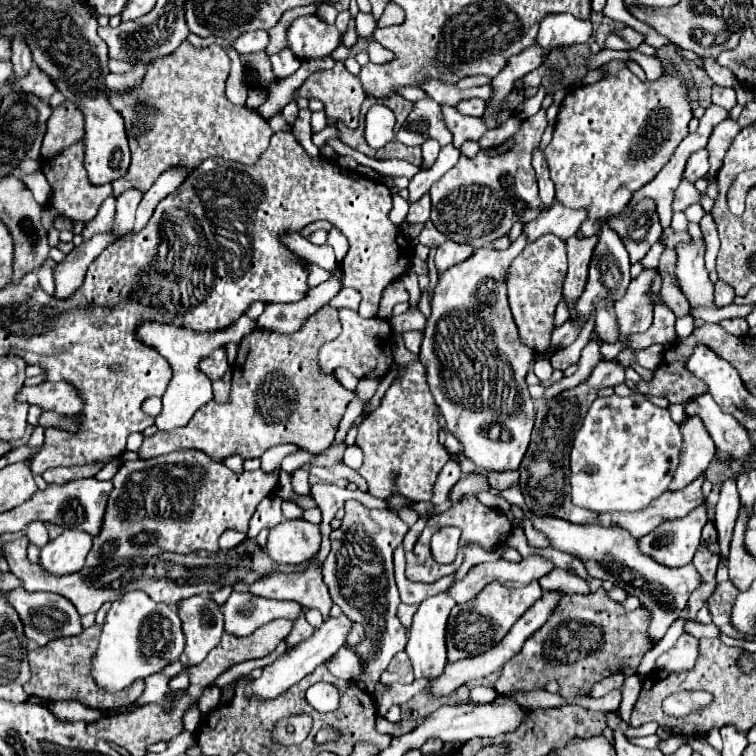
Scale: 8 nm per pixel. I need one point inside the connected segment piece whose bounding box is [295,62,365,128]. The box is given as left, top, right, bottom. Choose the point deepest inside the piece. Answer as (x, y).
(341, 92)

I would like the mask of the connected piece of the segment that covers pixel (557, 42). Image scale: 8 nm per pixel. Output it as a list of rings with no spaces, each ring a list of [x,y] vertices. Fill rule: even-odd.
[[[551,14],[541,20],[537,32],[537,44],[547,48],[563,48],[579,42],[587,42],[591,36],[591,22],[569,14]]]

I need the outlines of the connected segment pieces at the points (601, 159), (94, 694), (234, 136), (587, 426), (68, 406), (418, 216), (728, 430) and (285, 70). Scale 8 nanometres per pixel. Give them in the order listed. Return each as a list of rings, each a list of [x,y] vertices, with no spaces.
[[[611,60],[609,64],[605,64],[605,68],[607,76],[603,80],[579,86],[565,96],[559,106],[553,140],[545,148],[557,202],[567,208],[583,208],[587,212],[587,218],[575,236],[595,236],[609,216],[619,214],[633,198],[633,192],[653,180],[669,162],[673,150],[689,134],[687,124],[693,118],[691,106],[685,98],[687,92],[683,80],[675,72],[665,70],[665,76],[661,76],[659,80],[641,82],[621,60]]]
[[[91,626],[91,628],[85,628],[77,636],[57,638],[57,640],[51,640],[49,644],[45,644],[41,648],[31,650],[29,652],[31,680],[25,684],[25,692],[29,696],[37,696],[37,698],[43,698],[47,702],[79,700],[81,704],[95,708],[95,710],[101,710],[101,712],[133,704],[143,692],[143,680],[137,680],[135,684],[131,684],[129,688],[125,688],[121,692],[107,694],[101,688],[97,688],[97,684],[93,682],[93,678],[89,674],[89,664],[91,664],[95,650],[97,650],[99,634],[101,634],[101,626]]]
[[[189,40],[177,48],[177,52],[163,56],[161,60],[151,60],[147,66],[147,72],[141,80],[141,84],[135,88],[135,92],[125,92],[125,94],[115,94],[107,90],[109,102],[115,104],[117,112],[121,112],[125,120],[125,130],[129,138],[129,148],[131,148],[131,166],[129,172],[111,183],[113,196],[123,194],[125,190],[139,190],[145,194],[153,182],[159,178],[159,174],[171,170],[171,168],[187,168],[189,172],[199,168],[199,164],[207,158],[223,158],[227,162],[239,162],[239,164],[251,165],[259,154],[269,146],[271,138],[271,128],[259,112],[235,106],[225,98],[225,82],[229,78],[231,70],[231,60],[225,54],[225,50],[219,44],[207,46],[207,48],[197,48]]]
[[[633,392],[625,398],[613,394],[609,398],[597,398],[583,418],[581,428],[575,434],[571,456],[569,456],[569,484],[571,502],[591,512],[635,512],[647,506],[653,498],[661,496],[677,468],[681,452],[681,432],[671,420],[667,408],[659,408],[647,400],[647,396]]]
[[[43,382],[39,386],[23,386],[17,392],[17,402],[27,402],[39,406],[41,410],[51,410],[57,414],[73,416],[83,408],[81,398],[67,382]]]
[[[425,194],[421,200],[409,204],[409,212],[405,216],[405,222],[427,222],[429,220],[429,212],[431,212],[431,198],[429,194]]]
[[[703,394],[687,402],[685,412],[689,416],[701,416],[707,432],[711,434],[719,450],[719,458],[725,464],[729,464],[729,458],[741,458],[745,454],[751,454],[753,446],[749,442],[747,430],[737,424],[731,414],[721,412],[721,408],[713,402],[711,394]]]
[[[289,50],[279,60],[277,60],[277,56],[271,56],[271,66],[273,66],[275,80],[283,80],[283,78],[291,76],[299,68],[299,64],[301,64],[301,60],[297,56],[293,56],[293,52],[289,52]]]

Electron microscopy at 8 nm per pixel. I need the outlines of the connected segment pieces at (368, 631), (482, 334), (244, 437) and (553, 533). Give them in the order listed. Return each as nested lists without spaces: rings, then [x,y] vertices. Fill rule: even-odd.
[[[347,500],[345,518],[341,526],[331,532],[331,552],[323,564],[323,580],[331,600],[349,620],[365,628],[365,638],[353,646],[353,652],[365,662],[365,670],[359,674],[357,684],[369,694],[373,694],[391,658],[407,644],[407,632],[397,618],[399,592],[393,578],[393,550],[403,542],[407,530],[409,526],[391,508],[369,510],[357,500]]]
[[[523,234],[507,248],[493,250],[491,246],[479,248],[469,260],[445,270],[439,274],[437,286],[431,298],[431,316],[427,318],[423,330],[423,344],[419,352],[419,360],[425,366],[425,378],[433,398],[447,422],[447,432],[453,434],[461,446],[465,458],[469,458],[481,470],[517,470],[529,440],[535,422],[535,404],[527,392],[525,374],[529,370],[529,362],[533,360],[533,350],[519,340],[519,332],[507,302],[505,274],[515,256],[525,248]],[[491,424],[501,424],[509,432],[509,440],[491,440],[487,430]]]
[[[323,306],[317,314],[313,314],[301,326],[299,332],[289,334],[289,336],[275,334],[275,332],[269,332],[269,330],[263,330],[263,328],[255,328],[239,344],[239,354],[237,354],[237,360],[235,360],[235,366],[233,366],[235,372],[233,372],[233,380],[231,380],[229,402],[219,404],[219,402],[211,400],[195,412],[195,416],[189,420],[187,426],[169,430],[169,432],[157,432],[157,434],[145,438],[141,448],[137,450],[139,458],[149,460],[149,458],[163,456],[163,454],[177,452],[177,450],[201,450],[213,460],[225,460],[233,454],[241,454],[243,460],[249,460],[249,458],[261,458],[267,448],[277,446],[277,444],[295,444],[297,448],[301,448],[309,454],[321,454],[323,450],[327,450],[333,444],[335,432],[339,428],[339,420],[343,418],[345,408],[349,406],[349,402],[356,396],[363,402],[371,399],[378,384],[383,379],[362,378],[356,391],[351,391],[345,390],[333,378],[333,374],[325,376],[325,374],[317,372],[317,352],[319,352],[319,348],[325,342],[335,340],[339,334],[341,334],[339,312],[331,306]]]
[[[531,518],[531,522],[551,540],[553,548],[577,556],[593,578],[609,580],[611,584],[617,584],[627,594],[637,596],[641,600],[641,606],[651,614],[647,630],[651,648],[661,642],[669,626],[681,616],[681,612],[687,606],[689,594],[701,582],[701,576],[693,564],[685,564],[681,568],[667,568],[657,560],[653,560],[653,556],[643,554],[637,546],[637,540],[633,540],[629,532],[621,528],[601,528],[595,524],[585,526],[585,524],[565,522],[559,518]]]

